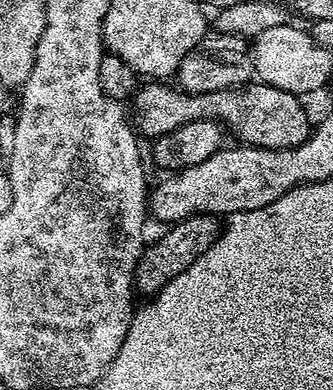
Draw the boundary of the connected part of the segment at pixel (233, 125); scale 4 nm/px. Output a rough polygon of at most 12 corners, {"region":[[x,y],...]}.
{"region":[[148,82],[130,120],[155,138],[217,120],[241,145],[282,150],[308,140],[301,97],[249,82],[188,94]]}

